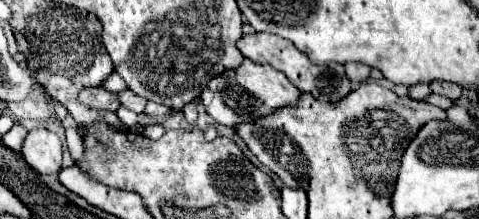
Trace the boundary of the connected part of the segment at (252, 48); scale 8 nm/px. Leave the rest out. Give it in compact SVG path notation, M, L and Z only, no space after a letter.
M253 33L253 35L243 35L237 41L239 51L243 53L243 57L249 57L251 61L259 63L259 65L271 65L277 71L285 73L287 79L303 93L311 93L315 99L319 101L339 101L343 97L347 97L353 91L353 81L349 81L349 77L343 73L343 65L341 63L327 63L327 65L315 65L311 63L305 53L301 53L291 41L279 37L279 35L269 35L269 33Z

